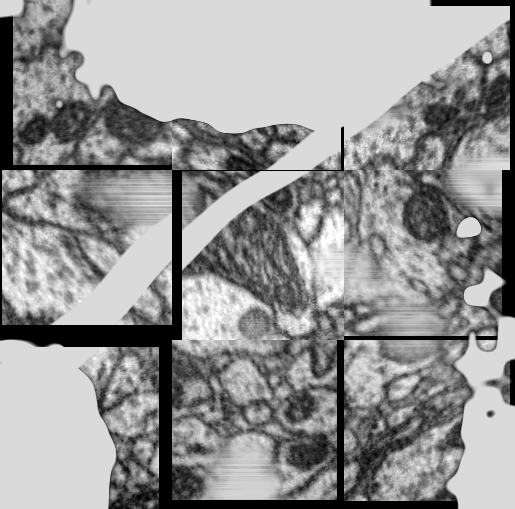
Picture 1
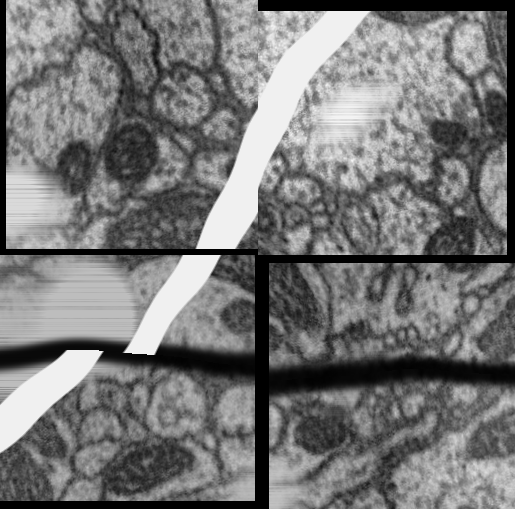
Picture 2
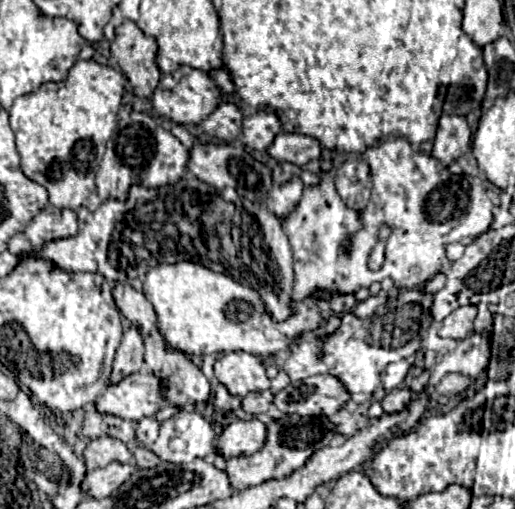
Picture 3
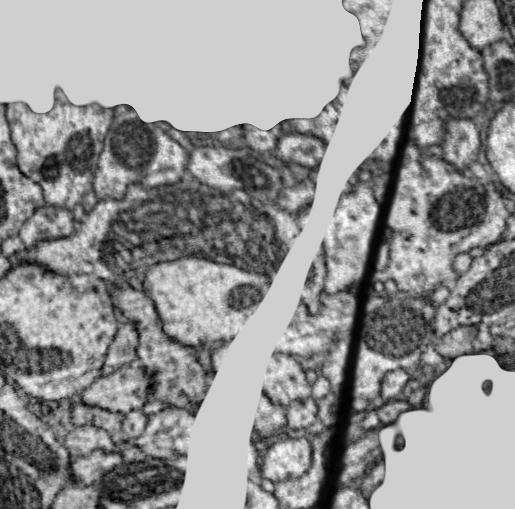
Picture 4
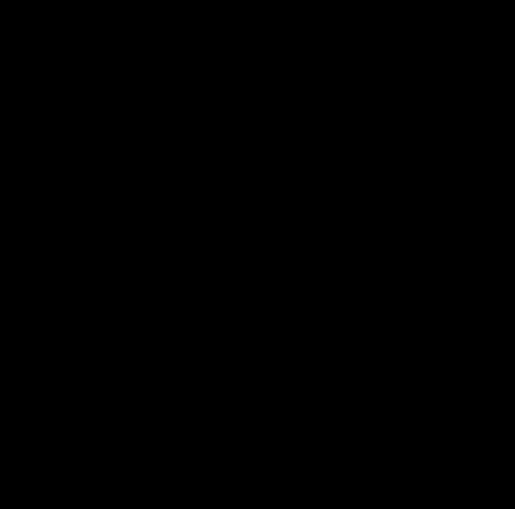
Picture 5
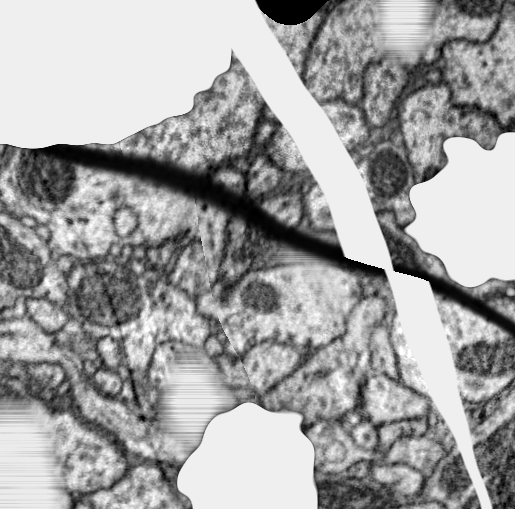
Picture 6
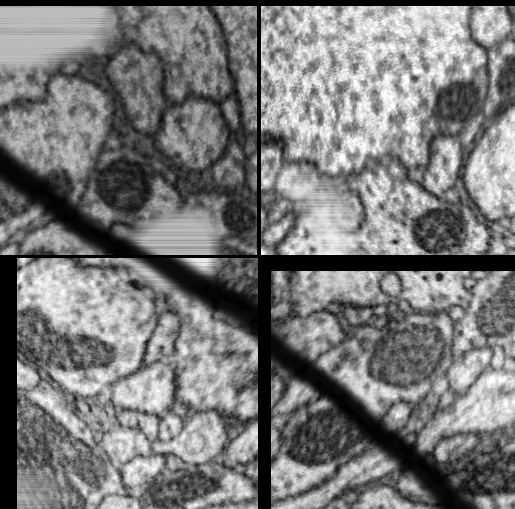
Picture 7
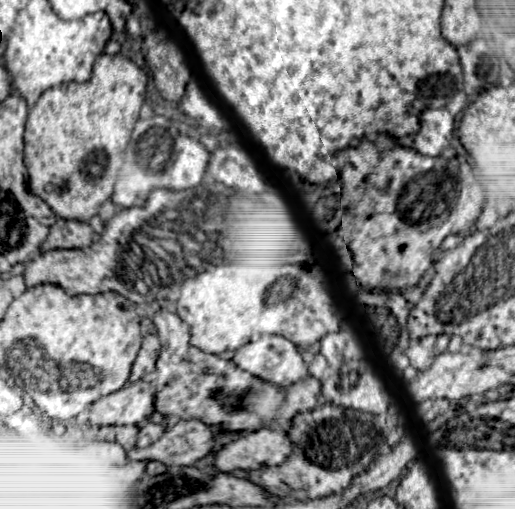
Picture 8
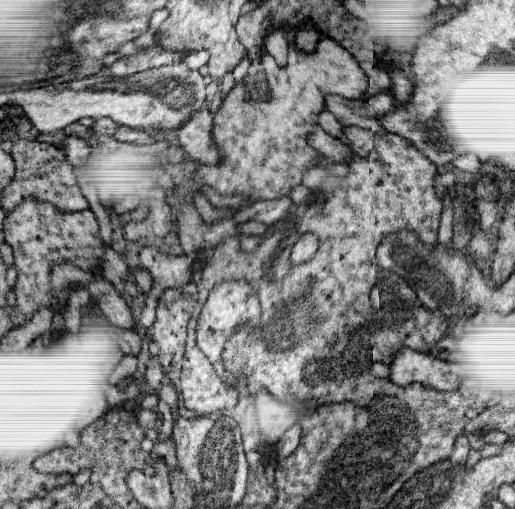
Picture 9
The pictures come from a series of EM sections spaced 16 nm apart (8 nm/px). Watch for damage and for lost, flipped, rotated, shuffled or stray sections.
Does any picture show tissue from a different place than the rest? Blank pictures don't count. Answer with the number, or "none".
9

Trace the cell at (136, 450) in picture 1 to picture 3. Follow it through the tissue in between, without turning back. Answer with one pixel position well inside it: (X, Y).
(148, 428)

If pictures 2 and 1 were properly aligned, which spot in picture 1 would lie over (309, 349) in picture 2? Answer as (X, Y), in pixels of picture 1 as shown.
(294, 326)

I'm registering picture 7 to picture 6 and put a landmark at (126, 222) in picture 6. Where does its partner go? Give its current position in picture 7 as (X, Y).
(389, 284)

